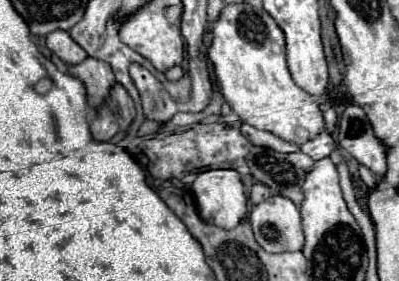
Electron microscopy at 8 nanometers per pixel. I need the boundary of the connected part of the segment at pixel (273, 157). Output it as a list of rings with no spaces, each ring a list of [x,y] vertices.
[[[253,146],[245,156],[245,162],[257,182],[269,186],[275,194],[287,196],[295,204],[301,204],[301,186],[307,170],[313,166],[313,160],[307,154],[281,154],[271,148]]]

